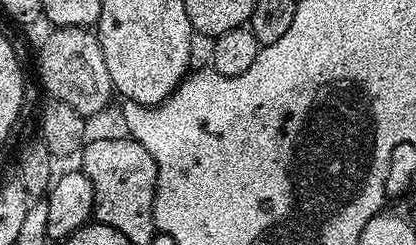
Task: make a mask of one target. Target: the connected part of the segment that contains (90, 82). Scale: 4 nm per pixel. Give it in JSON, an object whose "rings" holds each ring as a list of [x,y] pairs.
{"rings":[[[59,27],[51,32],[38,55],[43,85],[54,99],[72,105],[84,117],[107,110],[115,89],[108,77],[108,65],[104,65],[104,49],[100,49],[97,34],[89,27]]]}

